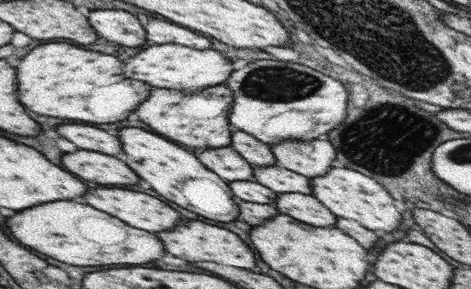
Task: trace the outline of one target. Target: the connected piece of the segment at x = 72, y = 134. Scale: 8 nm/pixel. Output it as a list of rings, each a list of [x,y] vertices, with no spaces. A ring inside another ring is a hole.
[[[61,124],[57,126],[57,132],[81,150],[99,150],[103,154],[115,154],[115,156],[121,152],[121,142],[115,136],[93,126]]]

